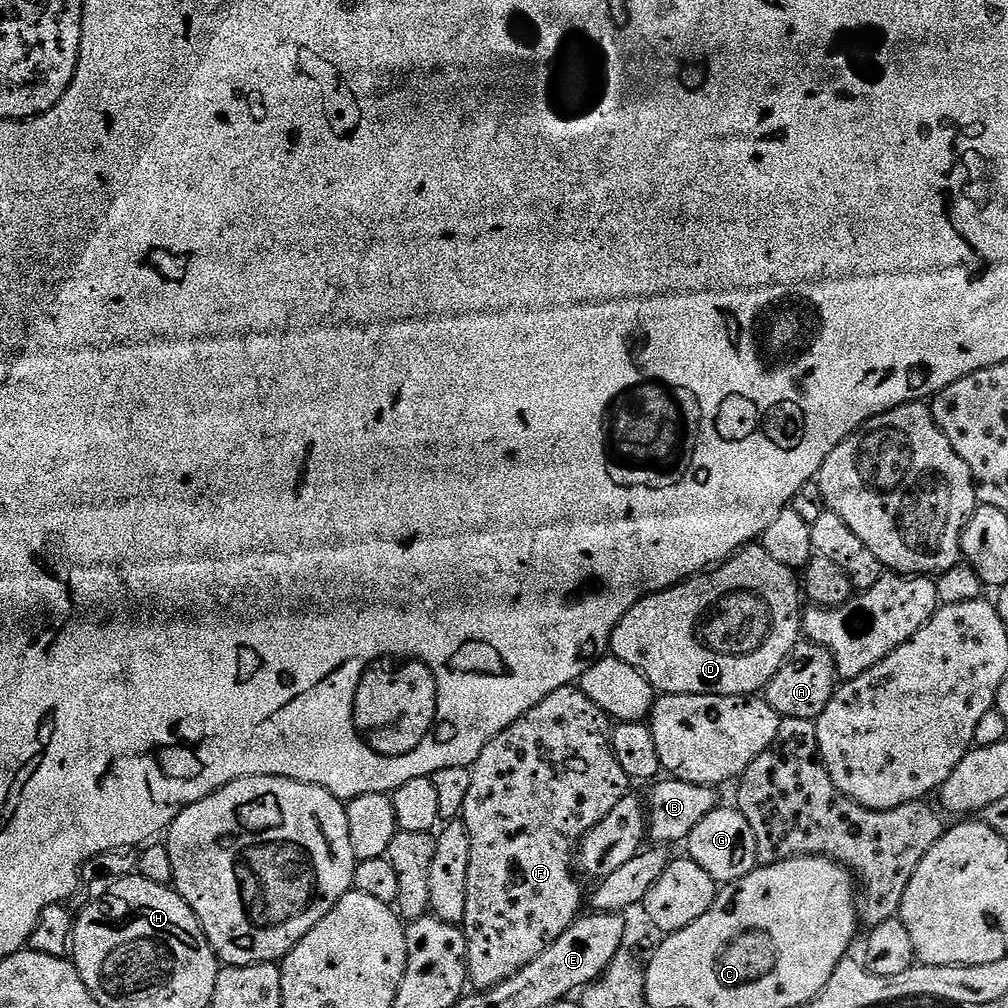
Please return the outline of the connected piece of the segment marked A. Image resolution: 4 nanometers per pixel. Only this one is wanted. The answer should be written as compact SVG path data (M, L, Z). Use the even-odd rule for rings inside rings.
M801 642L786 658L782 670L770 678L762 699L782 718L802 718L815 721L826 710L830 698L838 687L838 673L834 658L822 646Z

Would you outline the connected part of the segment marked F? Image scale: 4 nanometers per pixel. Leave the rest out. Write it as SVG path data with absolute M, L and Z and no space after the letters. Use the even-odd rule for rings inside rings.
M569 686L554 690L538 706L534 706L522 718L518 718L509 728L502 730L485 746L482 754L478 754L475 764L472 765L472 777L470 778L470 791L466 793L466 802L462 813L462 822L466 826L466 834L470 842L470 870L466 882L466 914L464 915L464 937L466 938L466 962L468 963L468 979L471 987L476 990L493 988L495 984L501 984L506 978L510 978L518 970L522 970L542 950L549 948L558 937L581 915L580 908L580 884L576 881L577 873L574 871L574 857L579 849L581 840L618 802L622 802L624 796L629 795L630 781L628 776L618 766L618 758L614 758L612 749L613 721L579 687Z

